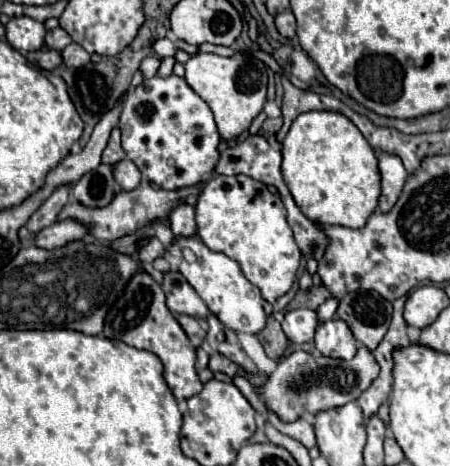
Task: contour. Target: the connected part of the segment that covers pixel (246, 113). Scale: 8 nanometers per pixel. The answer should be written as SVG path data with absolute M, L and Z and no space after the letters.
M237 49L233 57L219 57L213 53L197 53L185 63L185 81L187 85L209 105L215 115L215 123L221 135L221 141L229 143L241 137L253 119L261 113L267 93L267 73L265 65L257 61L245 49L245 55Z

